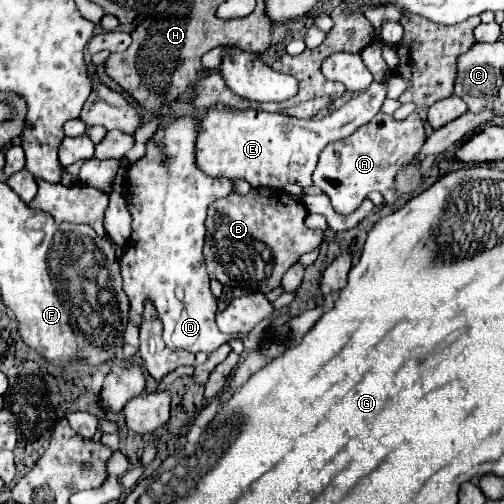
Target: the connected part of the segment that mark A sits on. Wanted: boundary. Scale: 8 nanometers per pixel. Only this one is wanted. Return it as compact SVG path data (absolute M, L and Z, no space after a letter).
M378 112L368 124L364 124L364 128L358 128L352 136L348 136L348 140L338 140L324 148L316 172L312 176L314 184L330 196L334 210L342 216L352 214L362 204L362 200L374 190L378 190L384 196L386 204L394 204L394 178L400 172L400 168L408 164L412 156L416 156L424 140L424 124L416 112L402 122L394 120L390 114Z

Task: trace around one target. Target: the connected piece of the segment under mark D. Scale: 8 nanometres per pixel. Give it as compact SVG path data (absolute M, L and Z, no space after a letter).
M190 116L178 118L166 130L158 130L154 138L148 140L146 144L146 156L130 166L128 170L130 186L126 186L126 204L132 214L132 236L130 236L128 250L120 260L120 268L122 268L124 292L130 298L130 322L140 324L144 302L152 300L164 324L164 342L168 344L168 348L188 350L192 354L196 352L210 354L231 339L240 341L243 339L242 336L220 332L214 322L216 296L210 292L210 278L202 254L204 236L206 236L204 220L206 220L208 206L214 200L232 194L234 184L232 180L212 180L210 176L204 176L204 172L196 168L194 140L196 140L196 120Z

